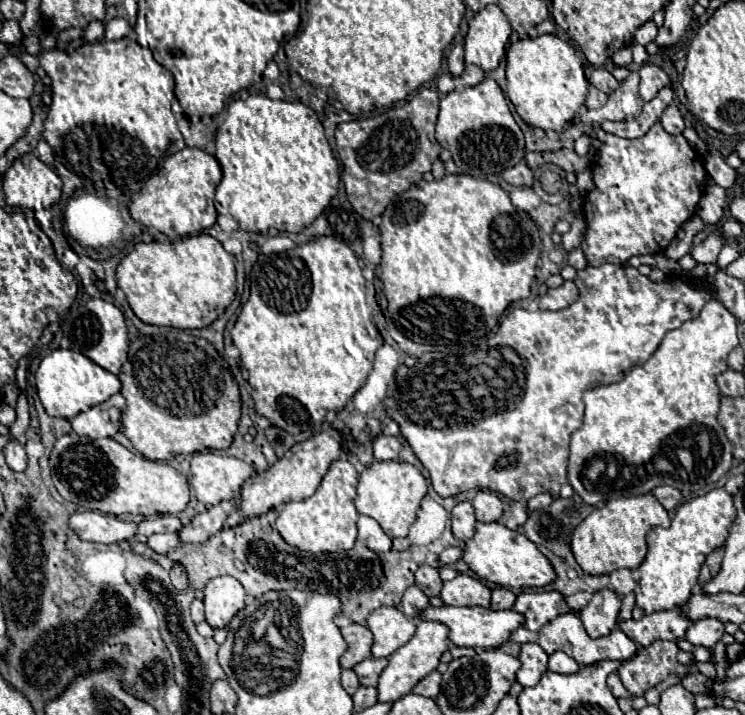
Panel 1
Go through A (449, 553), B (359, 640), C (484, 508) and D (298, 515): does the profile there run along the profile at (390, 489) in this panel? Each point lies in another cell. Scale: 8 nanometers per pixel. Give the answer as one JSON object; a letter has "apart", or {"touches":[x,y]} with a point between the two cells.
{"A":"apart","B":"apart","C":"apart","D":{"touches":[356,496]}}

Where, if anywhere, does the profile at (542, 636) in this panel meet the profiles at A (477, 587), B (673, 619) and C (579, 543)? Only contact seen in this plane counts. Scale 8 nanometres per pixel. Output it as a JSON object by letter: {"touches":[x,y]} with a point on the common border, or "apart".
{"A":"apart","B":{"touches":[627,635]},"C":"apart"}

